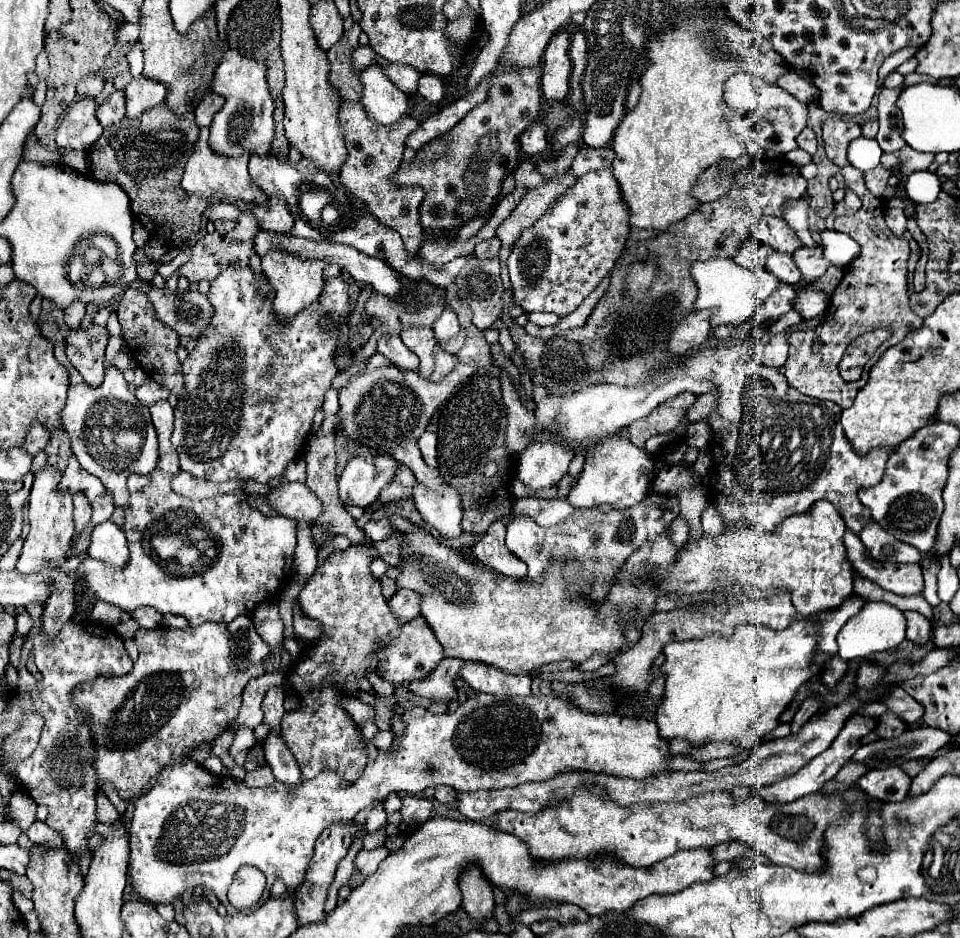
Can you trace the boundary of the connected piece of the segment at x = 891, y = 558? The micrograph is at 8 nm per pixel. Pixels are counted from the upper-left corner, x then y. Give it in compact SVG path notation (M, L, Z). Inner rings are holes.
M870 520L864 526L864 532L860 532L860 538L874 560L882 560L884 556L884 562L902 562L902 564L916 562L918 564L922 558L922 554L914 546L902 544L900 540L890 536L886 530L882 530L882 526L874 520Z

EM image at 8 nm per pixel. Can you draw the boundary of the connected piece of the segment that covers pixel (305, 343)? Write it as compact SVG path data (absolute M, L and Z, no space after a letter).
M226 268L220 272L220 276L212 282L210 286L210 304L214 306L216 314L214 314L214 328L210 328L210 336L202 336L202 340L198 340L198 346L194 352L188 354L186 362L182 362L182 372L184 372L184 380L186 380L186 392L178 398L178 406L176 406L176 422L174 422L174 432L172 432L172 444L180 454L180 468L190 472L194 478L198 480L210 480L216 484L228 482L228 480L256 480L262 484L268 484L272 478L280 478L286 470L286 466L300 458L306 442L310 438L310 428L312 428L312 418L316 408L322 406L324 402L324 394L330 388L334 376L338 374L336 366L334 366L334 350L336 350L336 332L322 332L322 328L318 328L318 316L322 316L322 312L330 312L330 316L334 316L334 320L338 318L346 318L350 312L350 302L348 302L348 284L336 276L330 278L324 284L322 296L320 300L316 300L310 308L306 308L306 312L302 312L302 316L298 316L298 320L294 320L294 324L290 324L290 328L286 328L286 332L270 332L270 308L266 308L266 296L262 296L262 292L266 292L266 280L256 280L254 272L250 268Z

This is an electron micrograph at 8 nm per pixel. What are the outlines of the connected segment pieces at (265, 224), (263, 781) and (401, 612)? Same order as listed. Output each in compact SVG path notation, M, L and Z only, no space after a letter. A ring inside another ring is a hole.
M270 200L270 208L254 206L250 210L254 212L258 226L262 230L270 230L270 232L278 232L278 234L290 234L292 226L294 226L290 210L286 208L286 204L282 204L282 200Z
M262 764L260 768L252 770L246 774L244 782L250 786L250 788L264 788L264 786L272 786L276 780L274 780L274 774L270 772L270 766L268 764Z
M400 588L390 598L390 608L402 622L408 622L412 620L412 616L420 614L420 600L422 600L422 594L412 592L408 588Z

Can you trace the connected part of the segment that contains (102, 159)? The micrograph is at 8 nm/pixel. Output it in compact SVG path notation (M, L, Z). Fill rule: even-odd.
M162 102L158 104L158 108L152 108L152 112L146 112L142 120L136 120L136 122L120 120L116 124L106 126L102 136L90 148L90 162L92 162L90 170L94 180L114 182L128 194L132 214L148 230L150 240L168 242L164 244L168 248L188 246L202 228L202 212L206 208L206 200L202 200L200 196L190 196L188 192L182 192L182 186L180 186L186 162L192 156L196 142L198 142L198 126L194 122L194 106L190 108L190 112L186 112L186 116L178 116L170 112L170 108L166 108L166 104Z

